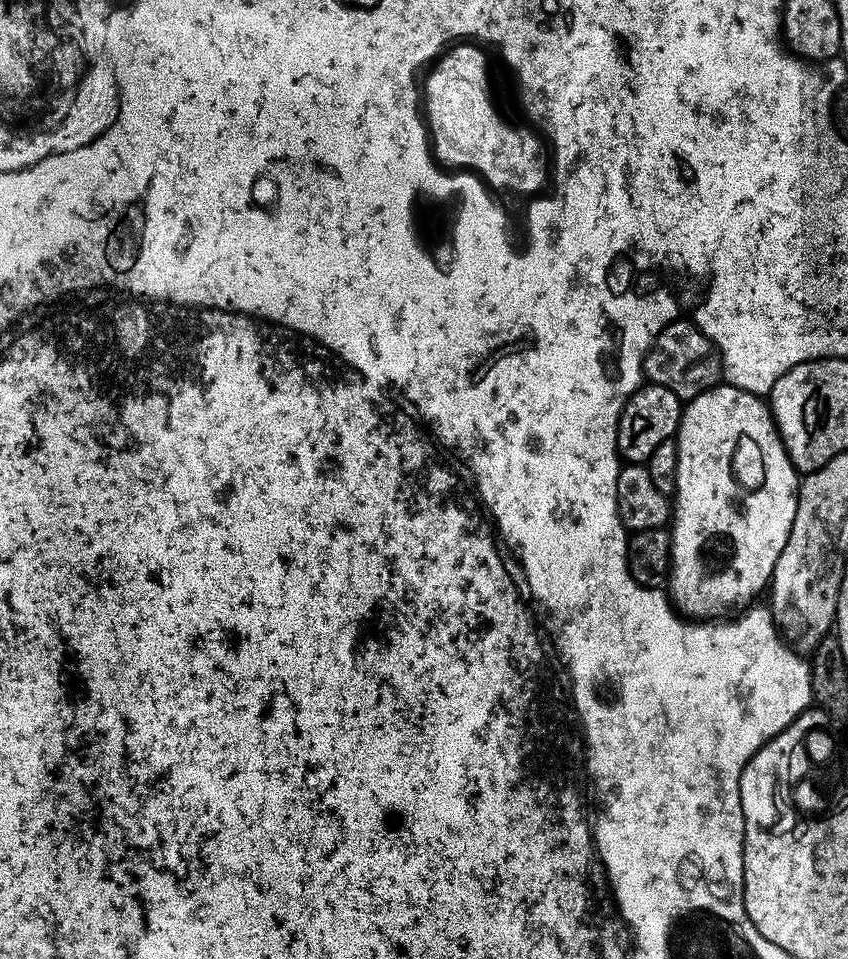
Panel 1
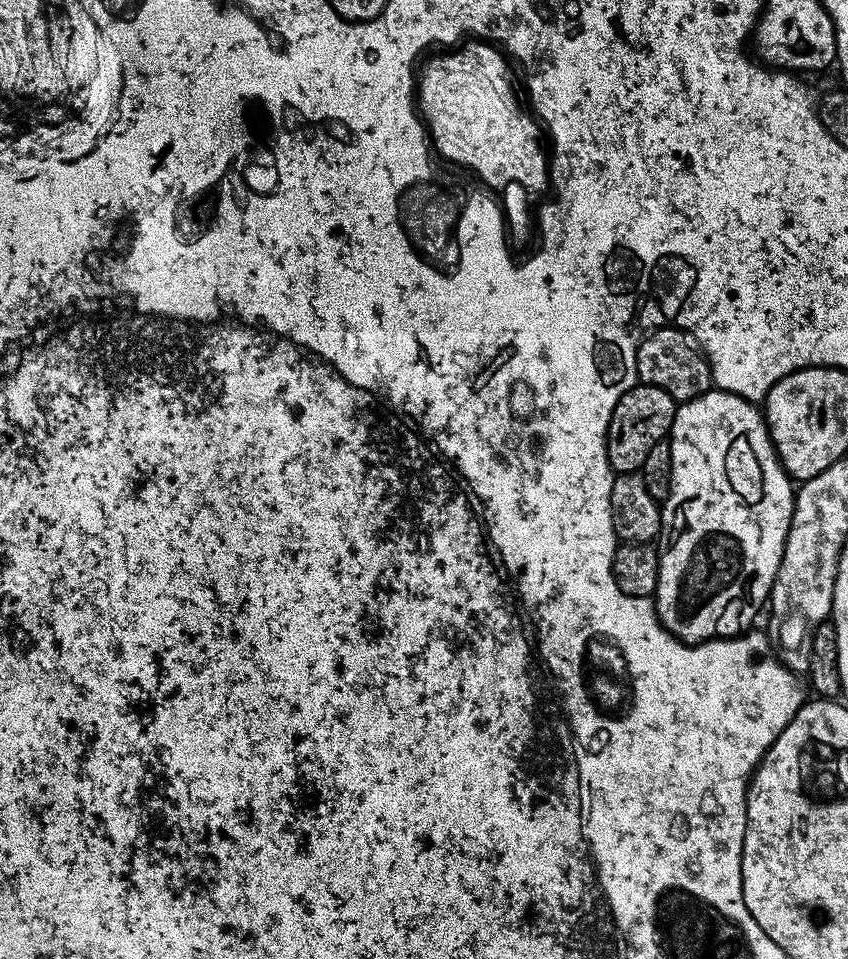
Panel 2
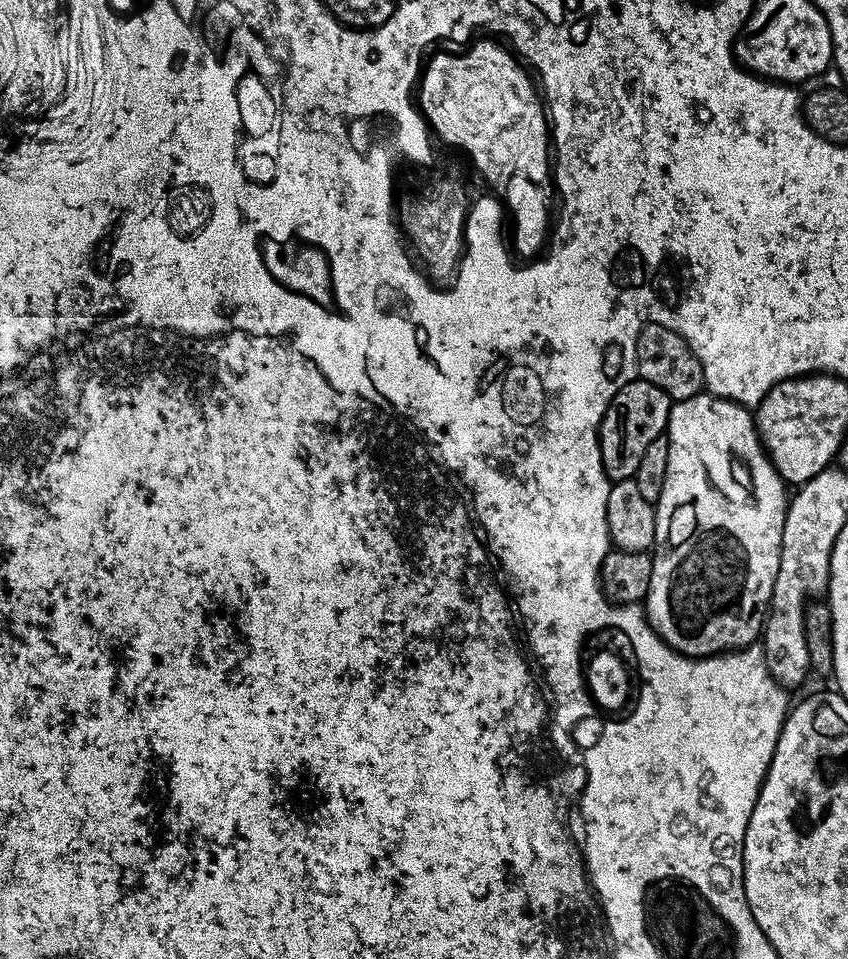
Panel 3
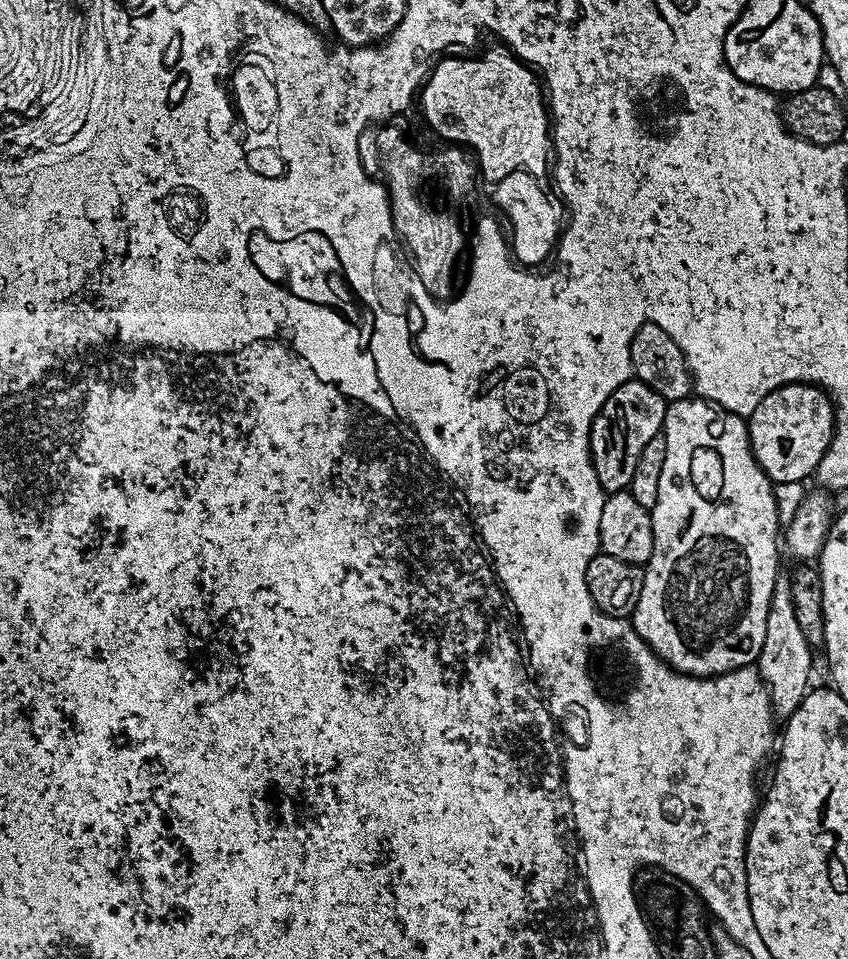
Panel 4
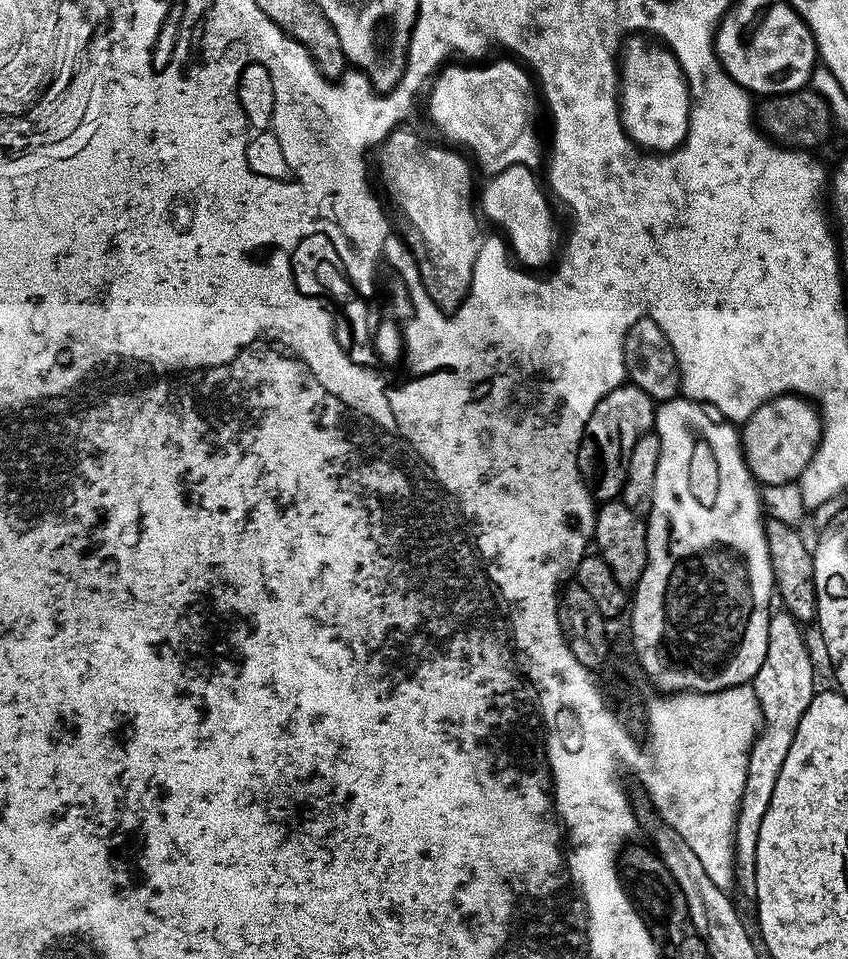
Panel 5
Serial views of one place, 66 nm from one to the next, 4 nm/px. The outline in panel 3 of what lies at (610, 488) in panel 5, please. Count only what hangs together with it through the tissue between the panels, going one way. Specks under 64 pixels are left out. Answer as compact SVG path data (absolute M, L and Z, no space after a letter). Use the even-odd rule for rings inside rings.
M633 378L610 402L606 414L600 423L600 453L602 454L602 466L606 470L609 481L633 479L638 470L638 462L642 462L642 454L646 454L646 446L654 442L654 438L665 435L668 426L668 415L673 406L673 401L658 386L650 382Z

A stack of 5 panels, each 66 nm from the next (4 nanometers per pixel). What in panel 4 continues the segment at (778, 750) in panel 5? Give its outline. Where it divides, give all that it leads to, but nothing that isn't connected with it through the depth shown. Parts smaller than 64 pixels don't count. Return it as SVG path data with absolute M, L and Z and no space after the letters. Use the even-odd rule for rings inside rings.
M777 579L776 588L772 591L770 610L766 614L766 642L762 642L758 661L760 677L768 691L773 713L777 717L792 716L794 710L798 710L802 698L810 691L808 679L812 676L812 656L814 649L808 645L806 638L802 638L798 618L794 618L792 585L787 579Z

